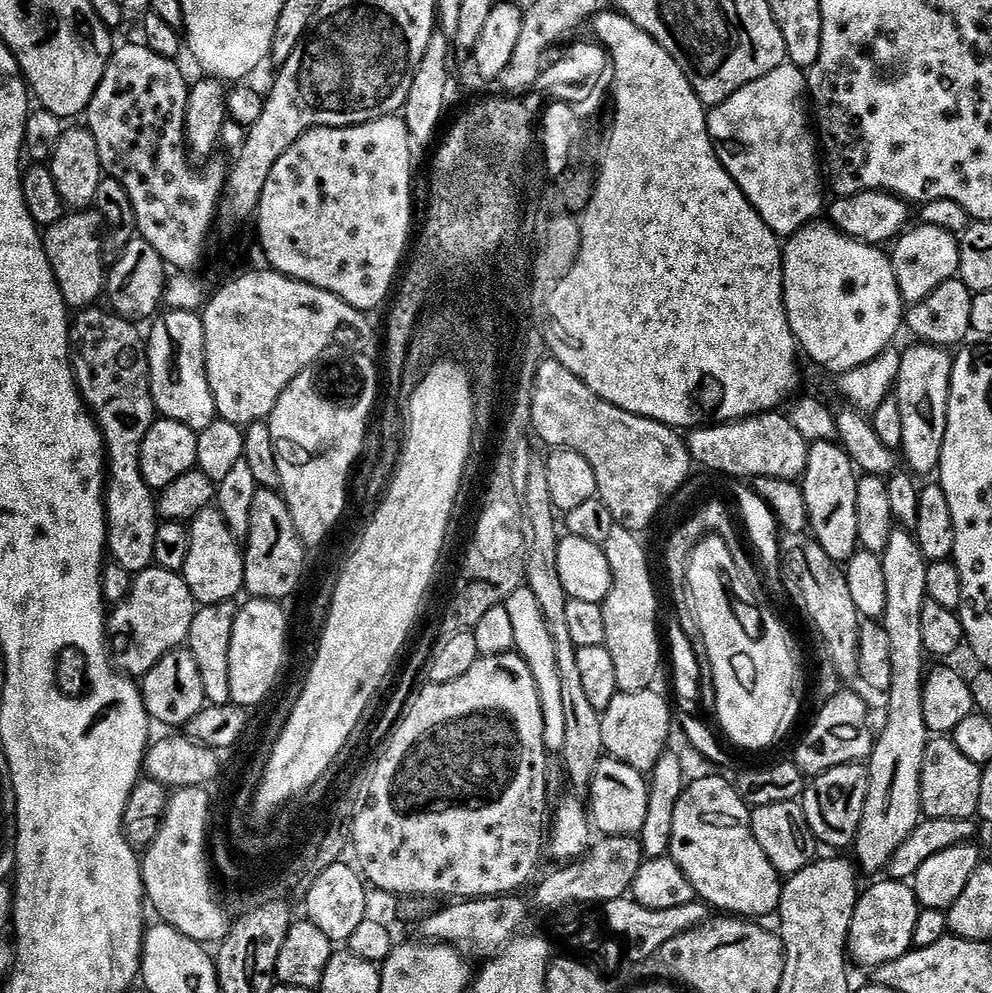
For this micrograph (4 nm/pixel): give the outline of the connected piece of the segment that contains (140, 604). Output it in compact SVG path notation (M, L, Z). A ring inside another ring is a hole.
M159 566L135 573L128 595L106 620L106 643L113 665L129 678L143 678L166 654L187 645L197 607L181 573Z

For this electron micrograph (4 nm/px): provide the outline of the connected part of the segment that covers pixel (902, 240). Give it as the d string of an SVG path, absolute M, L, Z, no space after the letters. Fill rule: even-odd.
M923 222L917 225L917 228L909 227L895 241L896 249L890 252L894 278L898 278L898 290L908 306L922 302L926 294L938 290L942 282L953 279L960 271L960 242L957 233L938 230L938 226Z

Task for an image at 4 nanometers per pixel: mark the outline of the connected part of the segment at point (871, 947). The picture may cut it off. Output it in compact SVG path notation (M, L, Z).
M884 878L881 884L872 884L863 889L856 902L854 918L848 935L848 951L851 959L856 960L867 970L893 962L911 952L914 926L918 923L921 907L916 902L916 891L911 883L903 880Z

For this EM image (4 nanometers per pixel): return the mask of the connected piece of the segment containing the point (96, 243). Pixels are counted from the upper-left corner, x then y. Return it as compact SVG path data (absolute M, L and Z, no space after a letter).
M95 210L69 211L61 215L58 222L51 224L43 233L43 237L46 258L50 258L50 266L54 270L54 278L58 282L58 290L65 304L72 310L93 307L99 301L96 299L99 296L101 299L106 292L105 245L102 243L100 213Z

